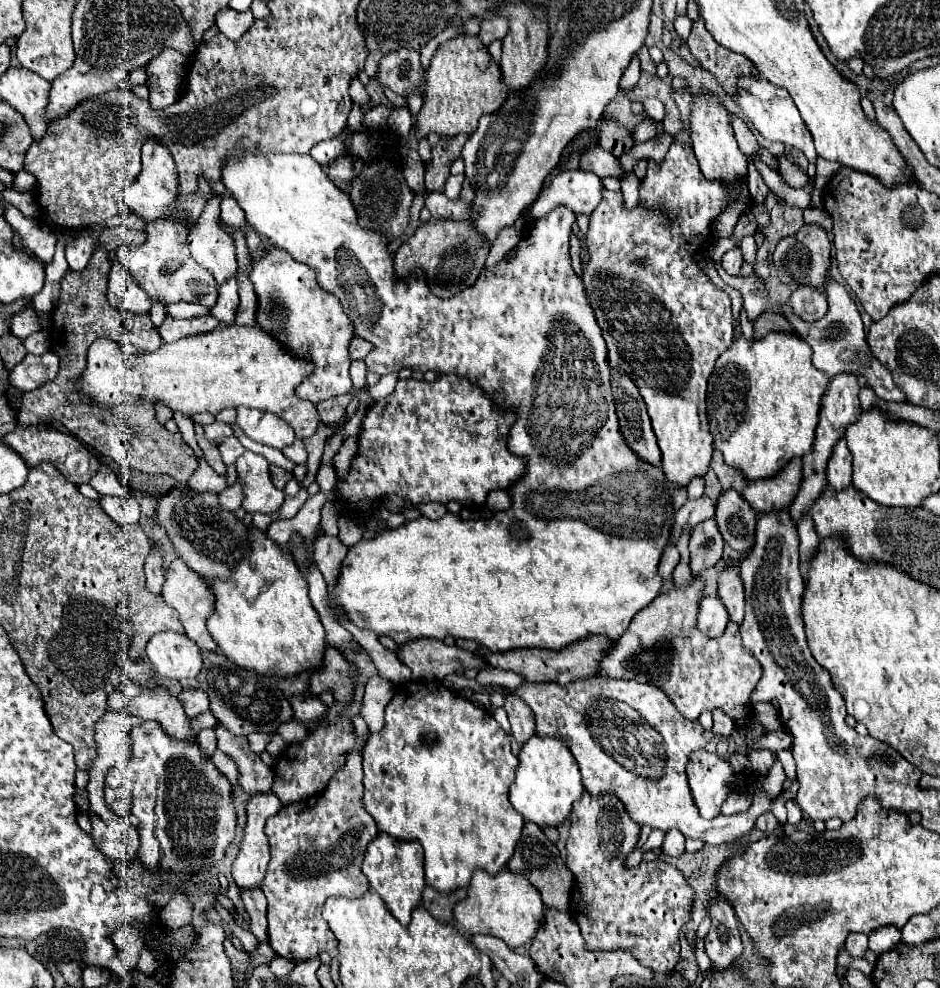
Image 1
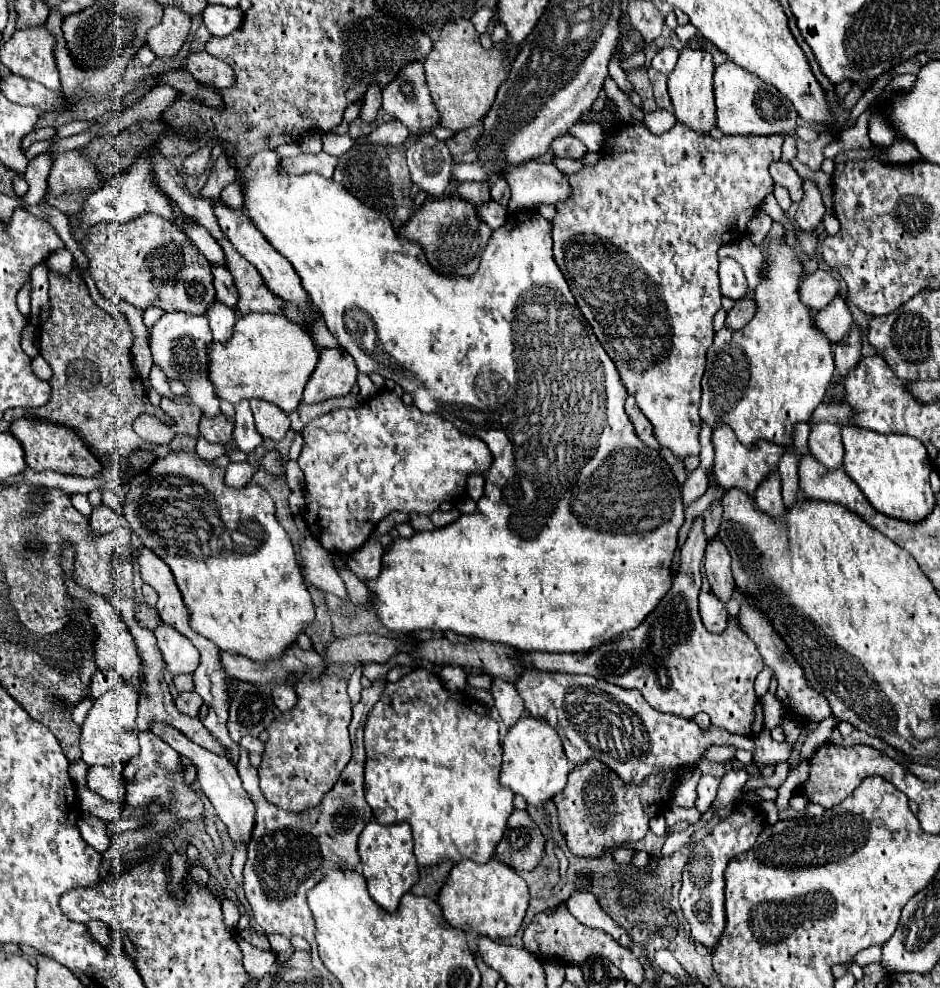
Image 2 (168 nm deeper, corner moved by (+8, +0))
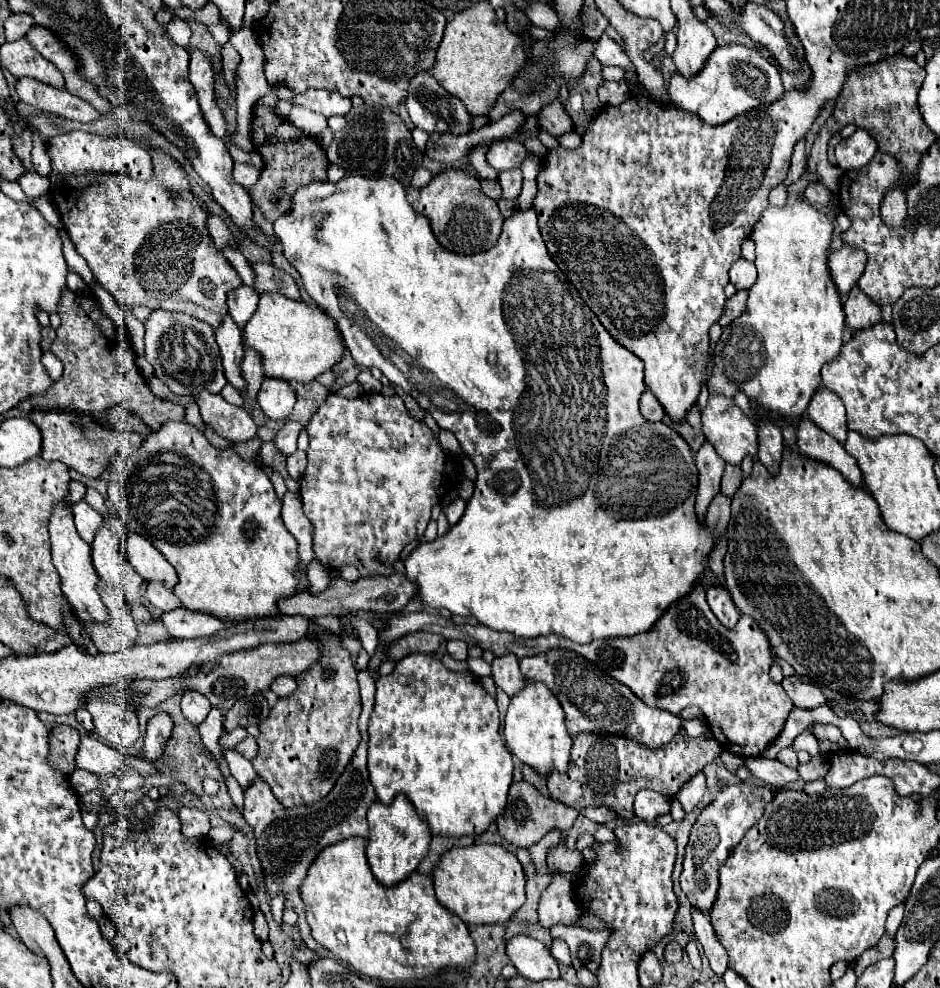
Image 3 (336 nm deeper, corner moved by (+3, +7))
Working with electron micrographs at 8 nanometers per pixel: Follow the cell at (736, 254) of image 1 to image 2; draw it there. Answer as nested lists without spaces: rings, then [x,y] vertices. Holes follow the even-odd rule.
[[[731,257],[721,259],[719,277],[721,277],[721,293],[723,295],[727,295],[735,301],[743,299],[747,295],[747,279],[743,275],[741,265],[735,259],[731,259]]]

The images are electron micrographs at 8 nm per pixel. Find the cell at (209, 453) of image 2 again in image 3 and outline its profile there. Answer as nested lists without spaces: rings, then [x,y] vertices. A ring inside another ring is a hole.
[[[196,404],[186,406],[186,420],[192,422],[192,424],[198,428],[198,432],[204,432],[204,430],[206,430],[206,424],[204,424],[204,420],[202,420],[202,416],[200,416]]]

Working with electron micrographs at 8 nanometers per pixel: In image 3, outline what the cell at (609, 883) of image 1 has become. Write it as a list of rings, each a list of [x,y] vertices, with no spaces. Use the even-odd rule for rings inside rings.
[[[584,732],[576,736],[572,744],[568,772],[552,772],[552,776],[548,776],[548,790],[554,800],[570,808],[576,808],[578,812],[582,812],[584,808],[606,806],[616,814],[618,820],[632,820],[634,796],[640,790],[650,788],[672,800],[680,792],[680,788],[708,762],[720,756],[720,752],[722,746],[718,744],[718,740],[708,740],[704,736],[676,736],[672,744],[666,744],[658,752],[648,752],[646,748],[640,748],[638,744],[624,740],[622,736],[596,736]]]

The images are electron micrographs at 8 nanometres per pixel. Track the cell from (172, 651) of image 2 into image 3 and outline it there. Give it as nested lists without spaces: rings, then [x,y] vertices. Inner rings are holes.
[[[176,608],[160,616],[162,624],[166,626],[168,634],[174,640],[196,640],[196,638],[210,638],[214,636],[224,624],[212,616],[188,612],[186,608]]]

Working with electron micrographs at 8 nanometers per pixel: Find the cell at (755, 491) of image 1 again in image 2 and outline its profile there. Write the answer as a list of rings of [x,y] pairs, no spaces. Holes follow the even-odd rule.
[[[723,423],[719,427],[713,429],[711,435],[711,443],[715,449],[715,483],[731,489],[743,489],[747,493],[755,493],[755,489],[759,487],[759,483],[777,467],[781,455],[785,453],[785,447],[775,445],[775,443],[755,443],[751,449],[741,445],[735,439],[735,433],[731,431],[731,427],[723,427]]]

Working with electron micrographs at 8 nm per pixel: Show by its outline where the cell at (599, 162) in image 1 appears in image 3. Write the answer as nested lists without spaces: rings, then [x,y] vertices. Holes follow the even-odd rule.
[[[558,98],[552,104],[544,106],[544,110],[538,116],[540,116],[540,126],[548,134],[552,134],[554,138],[564,136],[564,134],[568,134],[568,132],[574,130],[574,124],[572,124],[570,116],[562,110],[562,104],[558,102]]]

